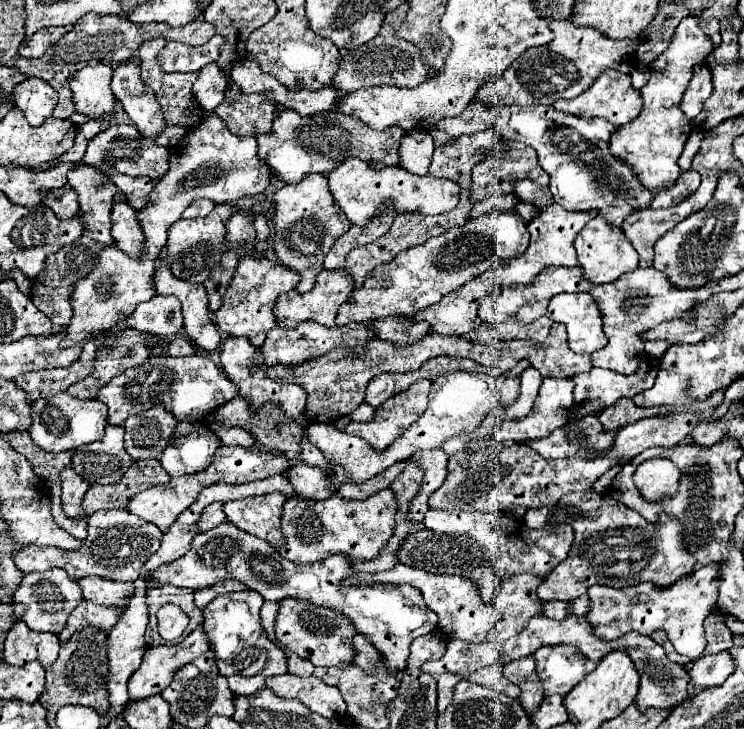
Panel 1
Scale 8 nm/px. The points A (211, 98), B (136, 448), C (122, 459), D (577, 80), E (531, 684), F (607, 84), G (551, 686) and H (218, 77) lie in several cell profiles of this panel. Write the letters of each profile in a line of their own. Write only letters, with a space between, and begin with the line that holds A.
A H
B
C
D
E
F
G

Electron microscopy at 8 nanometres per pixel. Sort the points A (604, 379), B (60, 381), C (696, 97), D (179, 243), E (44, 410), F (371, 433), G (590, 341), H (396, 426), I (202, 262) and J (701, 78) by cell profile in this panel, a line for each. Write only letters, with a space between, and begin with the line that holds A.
A
B
C J
D I
E
F H
G

